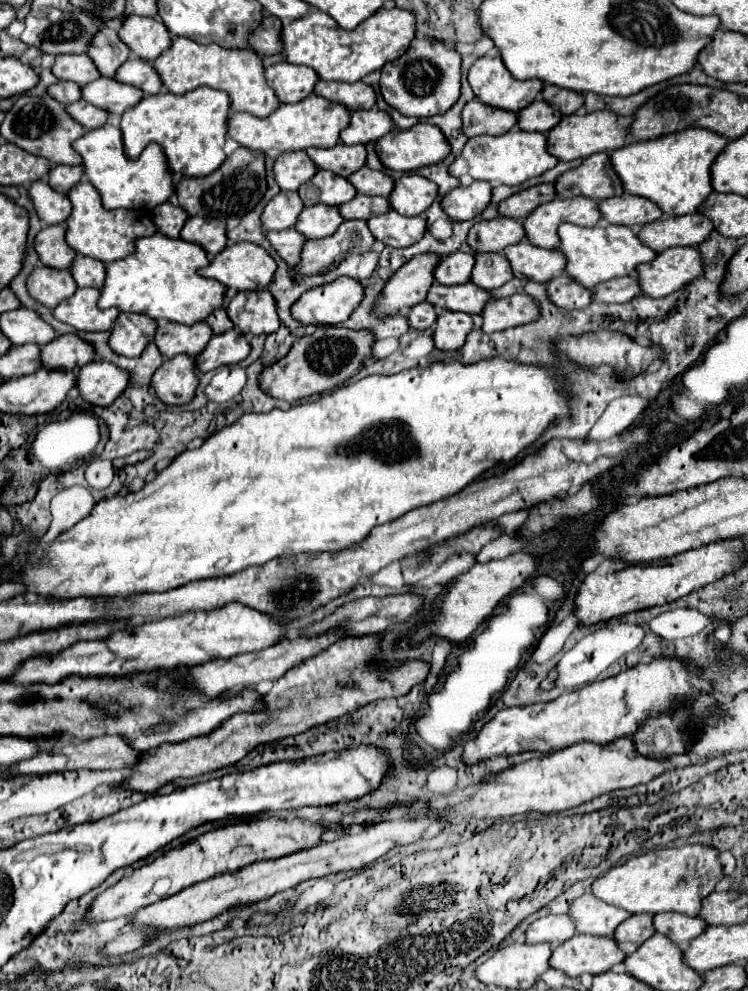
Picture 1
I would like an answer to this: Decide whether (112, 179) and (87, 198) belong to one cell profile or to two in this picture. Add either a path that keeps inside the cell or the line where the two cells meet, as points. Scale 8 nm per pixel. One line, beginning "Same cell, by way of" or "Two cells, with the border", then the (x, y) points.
Two cells, with the border (85, 179), (92, 183), (93, 188), (97, 189), (102, 205), (106, 209), (140, 208), (141, 210), (150, 211)

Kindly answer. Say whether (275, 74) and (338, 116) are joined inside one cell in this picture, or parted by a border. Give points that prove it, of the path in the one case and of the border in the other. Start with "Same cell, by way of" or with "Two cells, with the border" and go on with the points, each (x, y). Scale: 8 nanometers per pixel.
Two cells, with the border (281, 104), (299, 103), (300, 101), (306, 99), (306, 97), (309, 97), (310, 95), (314, 94)

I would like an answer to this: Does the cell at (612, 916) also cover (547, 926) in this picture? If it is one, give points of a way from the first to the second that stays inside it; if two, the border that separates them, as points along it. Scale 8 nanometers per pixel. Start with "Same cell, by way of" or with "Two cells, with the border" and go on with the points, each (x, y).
Two cells, with the border (569, 913), (569, 916), (573, 917), (573, 922), (576, 924), (576, 929)

